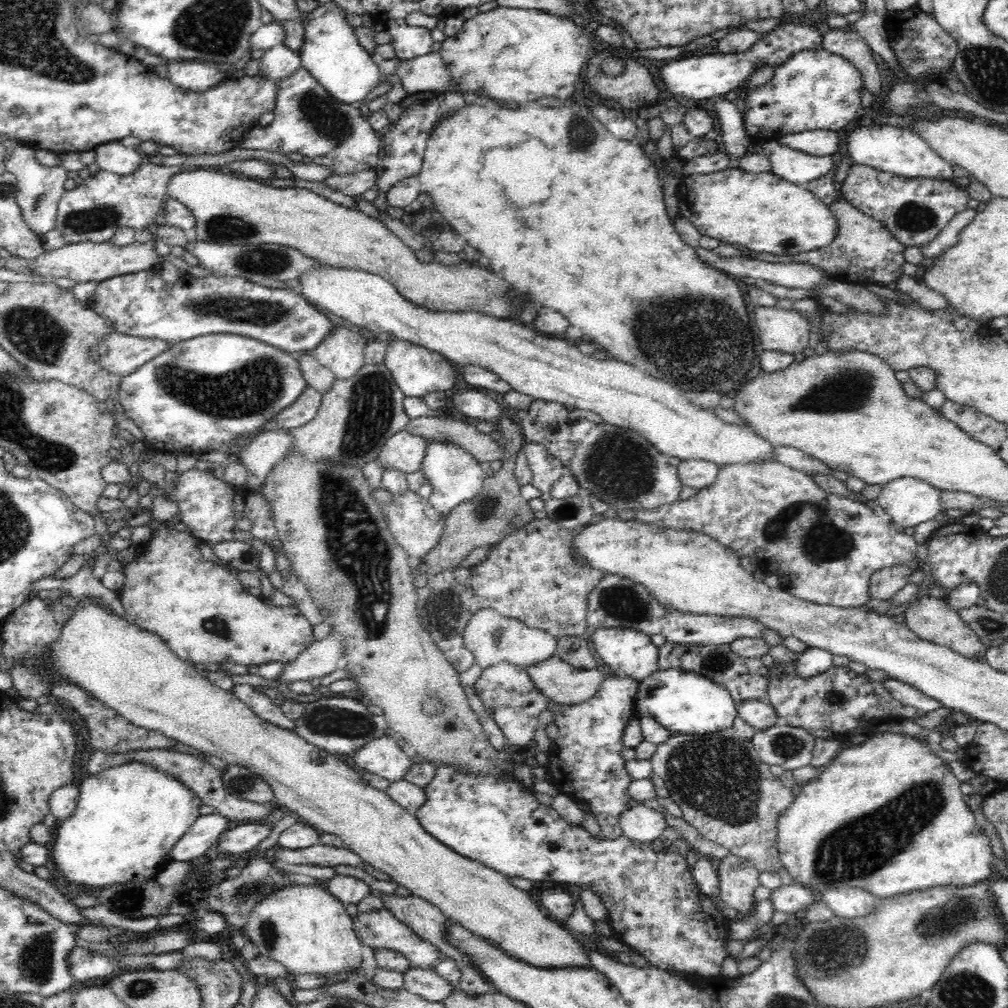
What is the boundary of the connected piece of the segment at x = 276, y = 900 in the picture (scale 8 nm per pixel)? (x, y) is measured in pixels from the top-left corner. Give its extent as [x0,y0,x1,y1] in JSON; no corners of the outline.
[244,886,363,974]

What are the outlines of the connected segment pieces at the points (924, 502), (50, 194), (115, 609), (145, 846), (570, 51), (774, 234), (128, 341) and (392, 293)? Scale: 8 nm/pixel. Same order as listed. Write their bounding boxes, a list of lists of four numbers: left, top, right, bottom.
[[872,478,941,529],[3,143,67,236],[33,565,124,617],[50,761,201,890],[439,6,591,104],[678,167,840,255],[97,331,171,378],[297,263,774,467]]

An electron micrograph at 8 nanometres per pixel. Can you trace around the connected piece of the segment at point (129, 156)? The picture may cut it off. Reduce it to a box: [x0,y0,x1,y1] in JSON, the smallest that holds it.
[94,141,145,176]

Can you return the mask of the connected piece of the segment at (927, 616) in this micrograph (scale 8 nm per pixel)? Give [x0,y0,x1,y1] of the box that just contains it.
[903,596,987,661]

